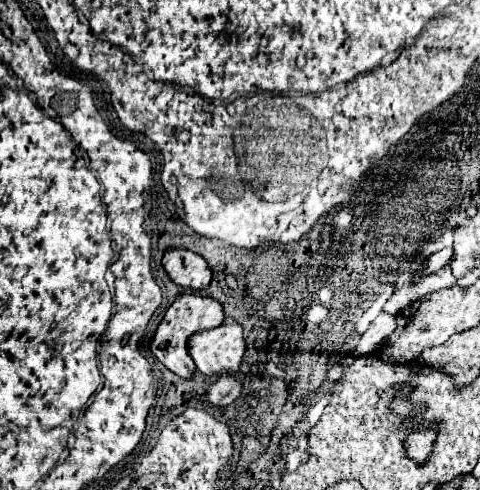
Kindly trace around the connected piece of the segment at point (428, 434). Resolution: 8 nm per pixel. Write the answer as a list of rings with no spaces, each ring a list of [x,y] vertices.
[[[419,430],[419,432],[413,432],[409,438],[407,438],[407,454],[413,458],[413,460],[425,460],[431,452],[431,446],[435,442],[435,430]]]

